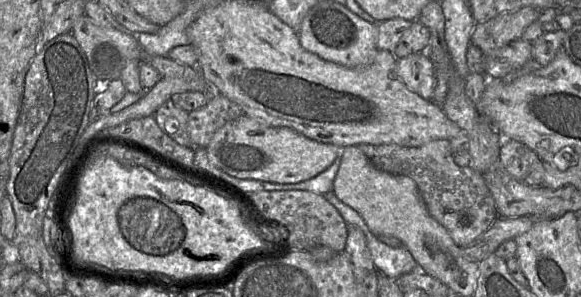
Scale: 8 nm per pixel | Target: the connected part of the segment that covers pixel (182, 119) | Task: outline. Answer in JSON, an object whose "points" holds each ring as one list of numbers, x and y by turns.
{"points":[[172,99,163,103,153,115,159,127,178,144,192,147,188,134,189,112,178,107]]}

